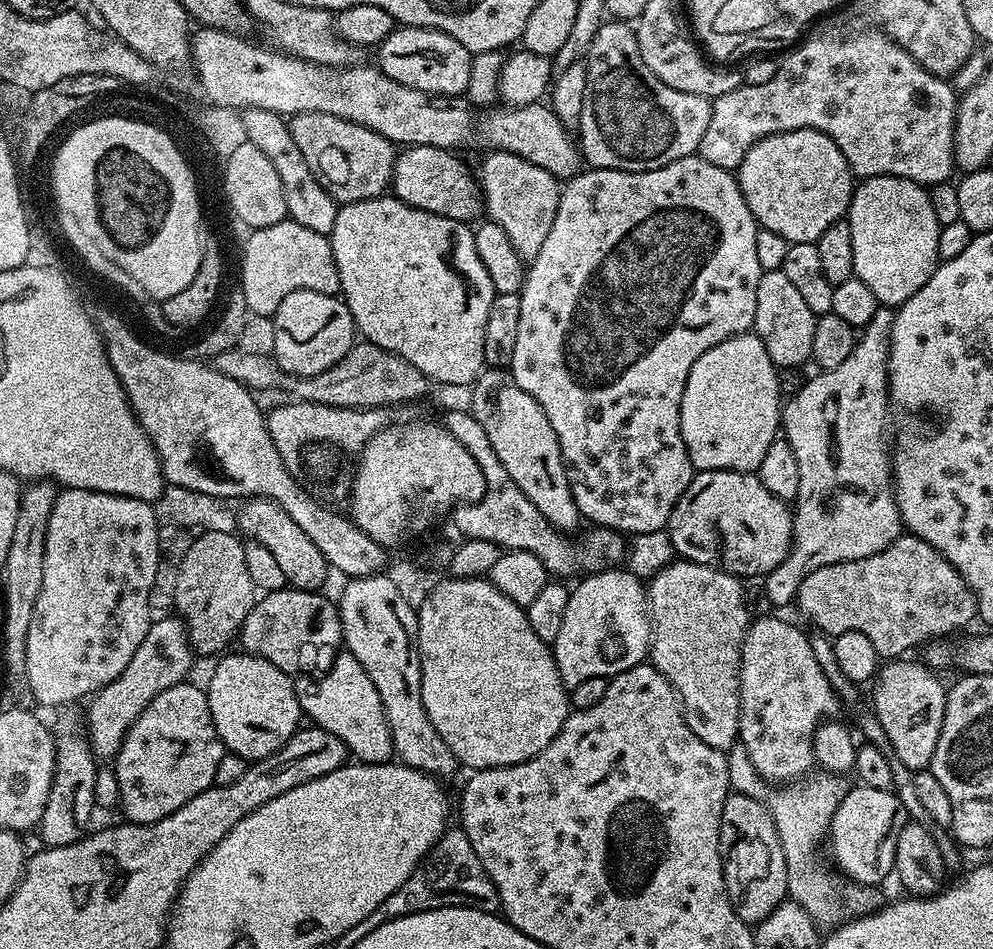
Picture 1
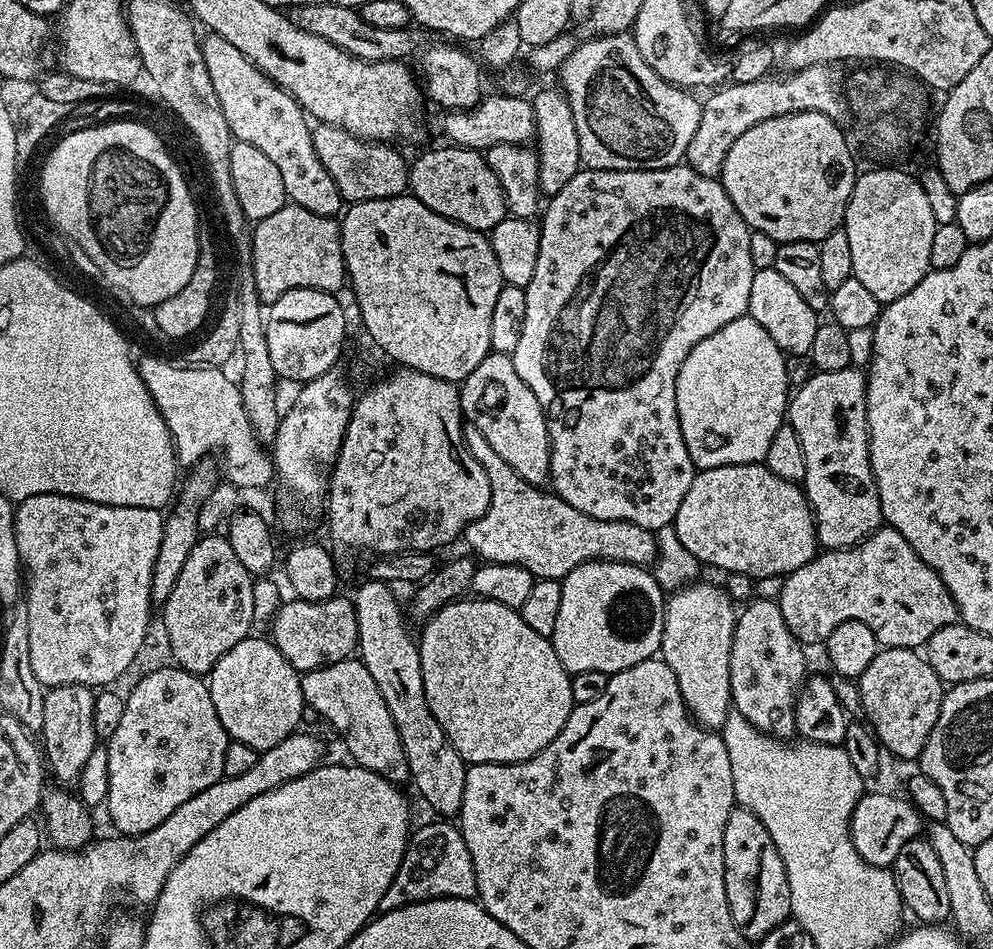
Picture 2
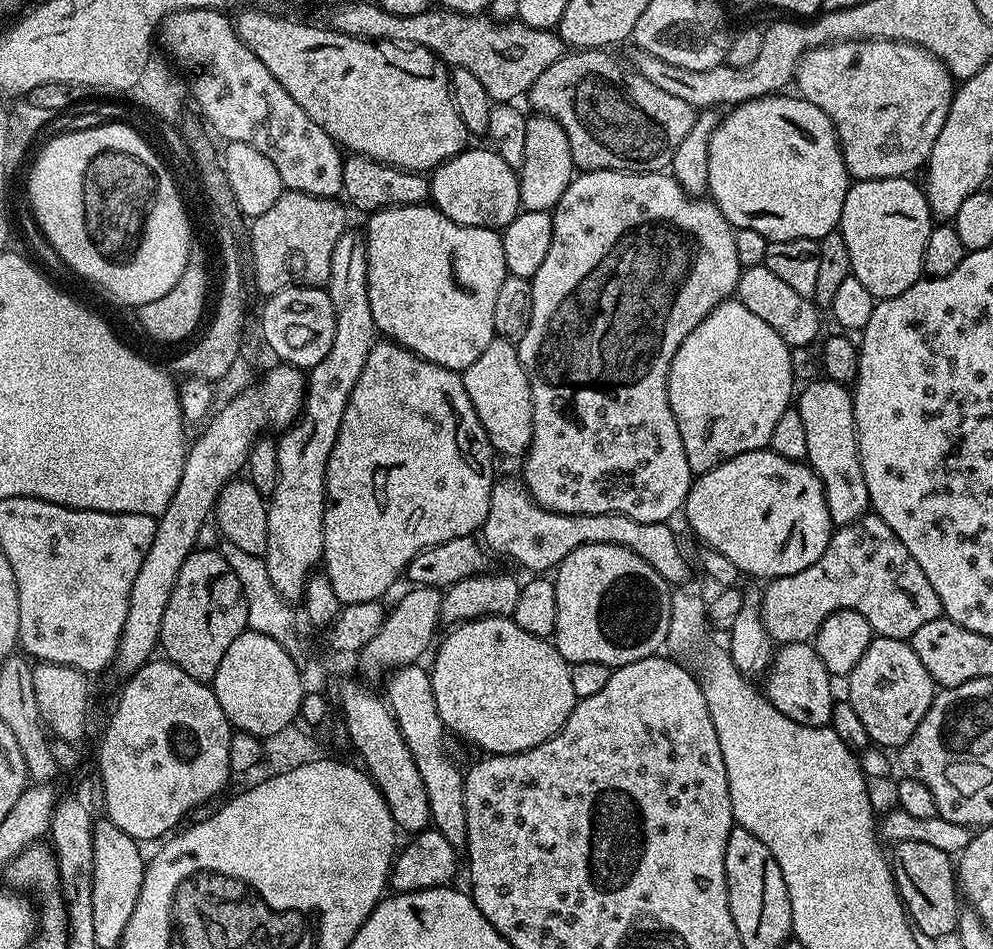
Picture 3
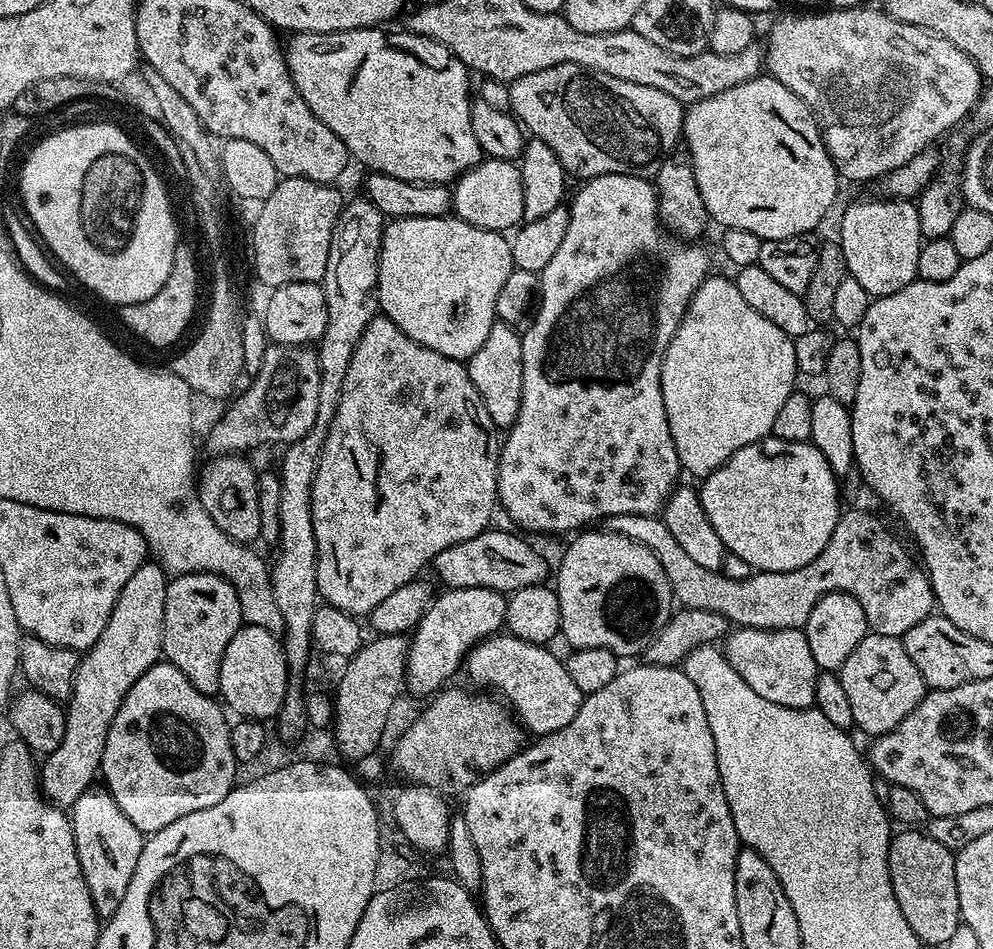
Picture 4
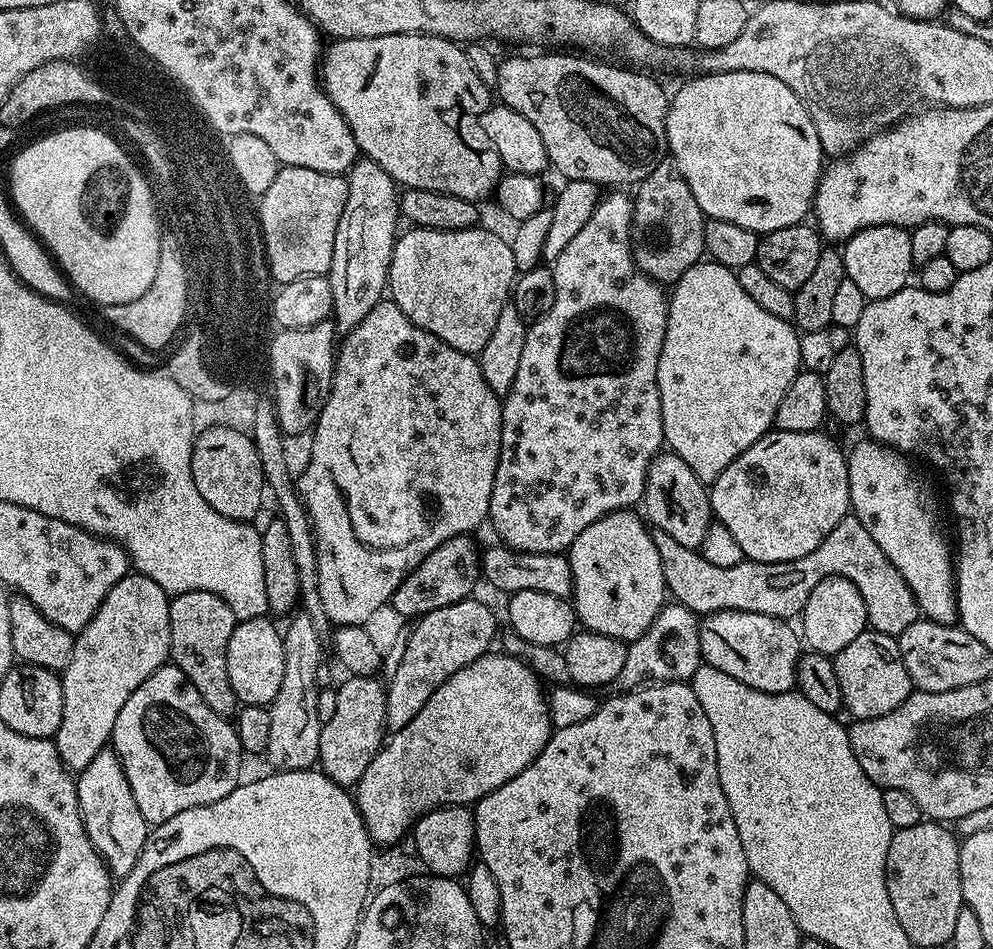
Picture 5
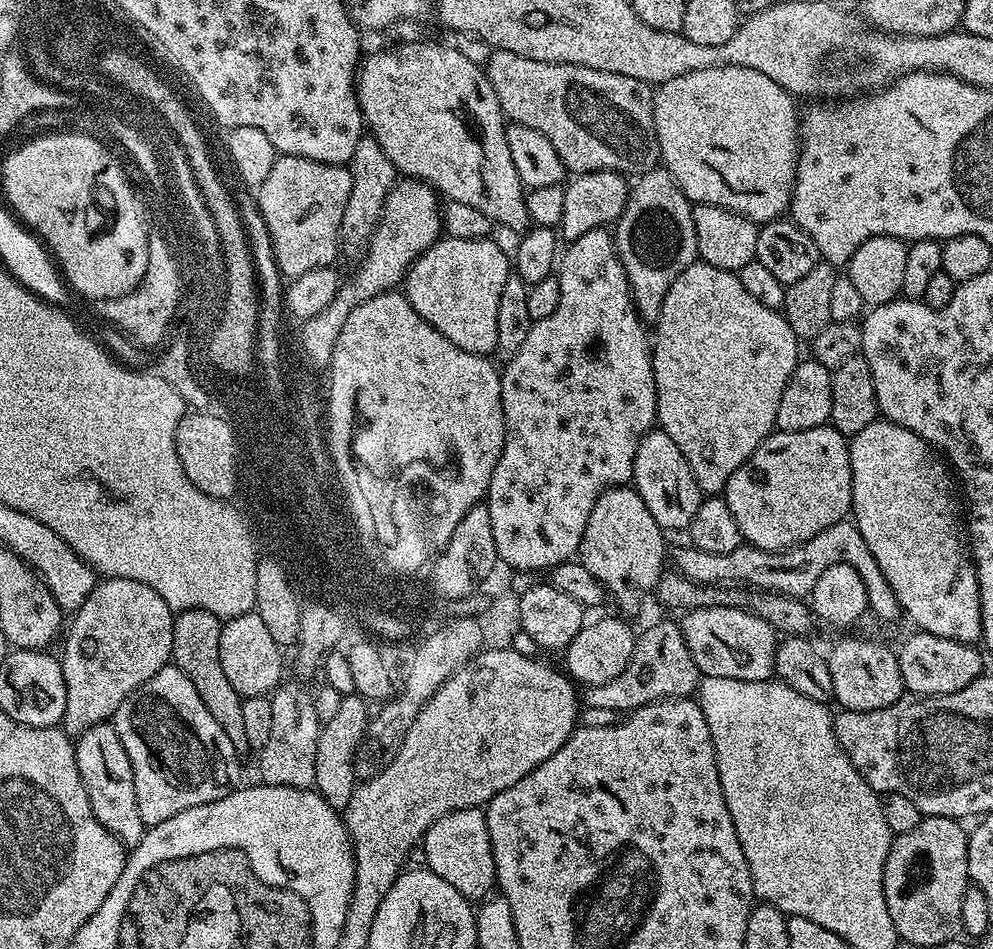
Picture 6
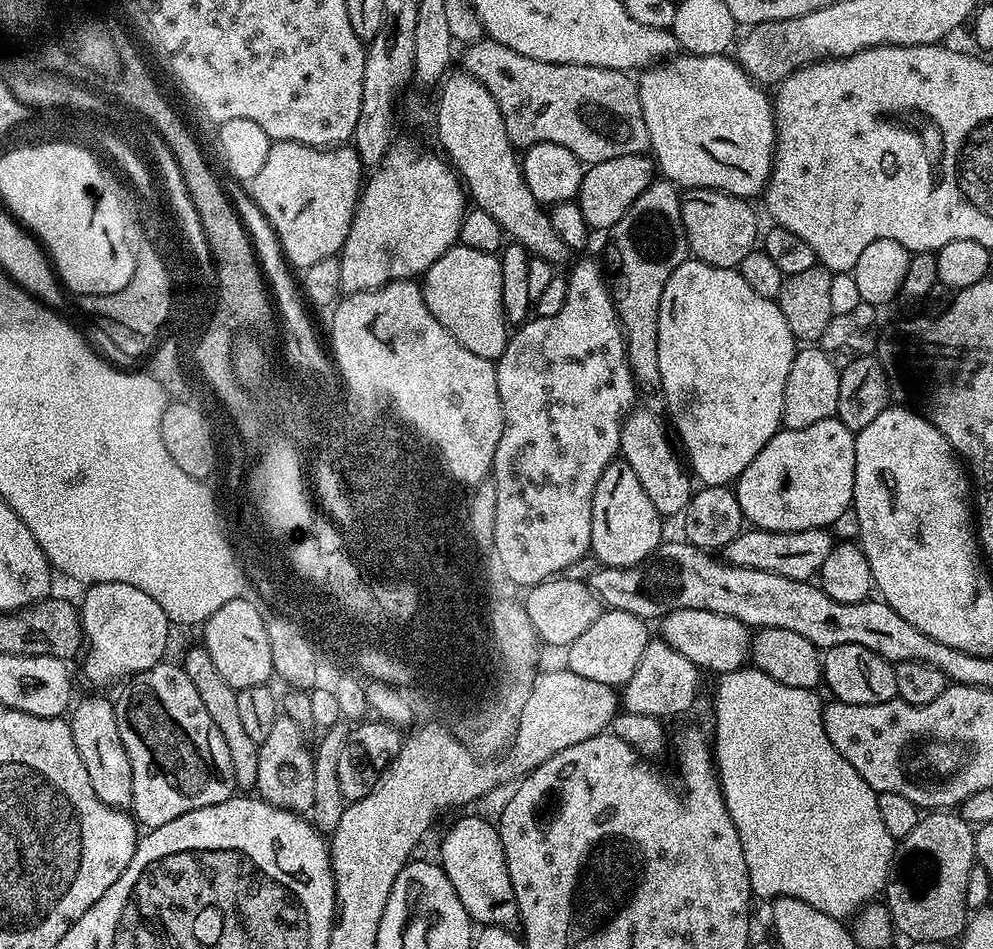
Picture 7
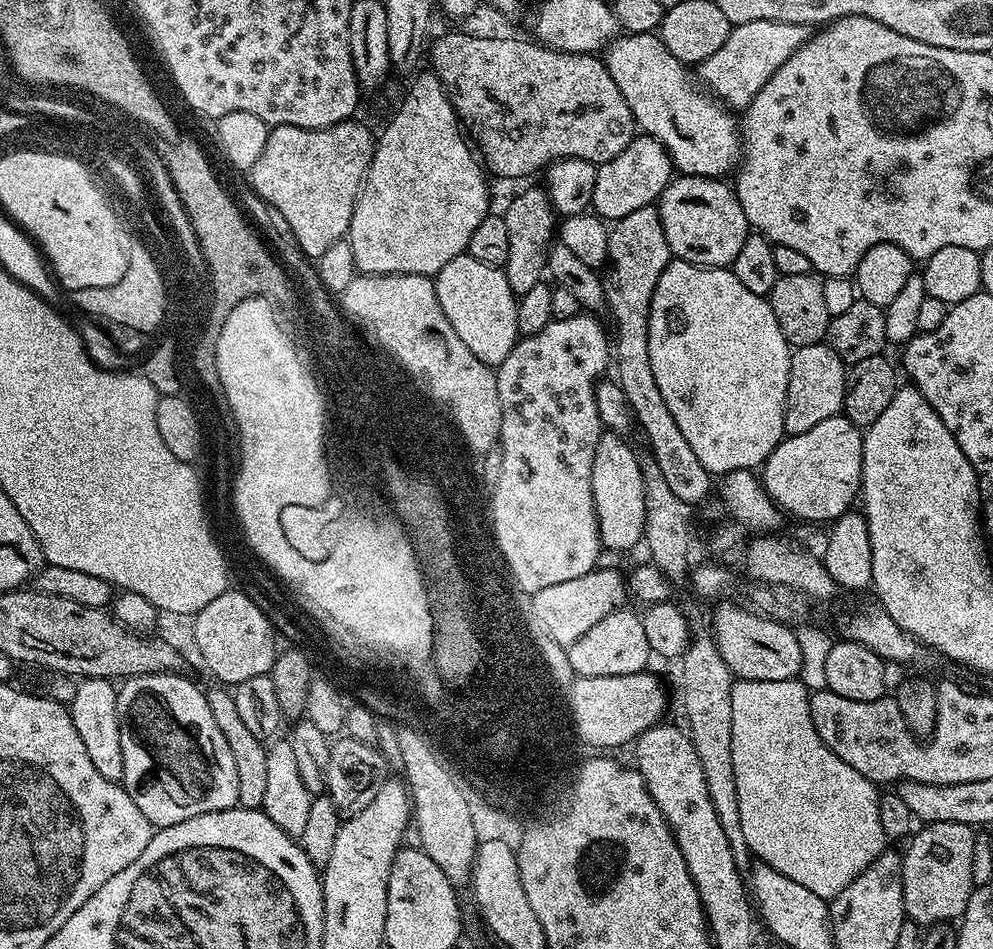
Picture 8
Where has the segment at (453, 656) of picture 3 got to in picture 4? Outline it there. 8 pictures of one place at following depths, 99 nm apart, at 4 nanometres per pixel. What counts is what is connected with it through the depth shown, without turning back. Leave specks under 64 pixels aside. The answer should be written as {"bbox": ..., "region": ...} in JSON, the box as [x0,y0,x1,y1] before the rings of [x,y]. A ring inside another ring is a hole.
{"bbox":[466,634,585,738],"region":[[[497,634],[476,645],[466,661],[466,672],[468,668],[469,678],[476,683],[473,685],[499,693],[516,719],[536,738],[562,730],[562,726],[574,722],[574,714],[578,714],[580,703],[585,698],[585,693],[580,692],[570,679],[567,663],[561,657],[559,660],[552,650],[511,634]]]}

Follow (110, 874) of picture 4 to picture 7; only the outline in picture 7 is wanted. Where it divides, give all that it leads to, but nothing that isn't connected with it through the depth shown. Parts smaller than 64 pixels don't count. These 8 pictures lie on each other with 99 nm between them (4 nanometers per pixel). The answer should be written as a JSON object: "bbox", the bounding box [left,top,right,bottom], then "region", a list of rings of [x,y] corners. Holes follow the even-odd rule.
{"bbox":[70,696,134,809],"region":[[[104,696],[77,699],[70,712],[70,723],[74,746],[78,746],[78,754],[82,754],[82,766],[86,766],[86,774],[90,774],[90,786],[94,786],[94,792],[98,798],[102,798],[102,802],[112,808],[127,809],[134,794],[134,774],[130,770],[130,754],[126,754],[126,746],[122,746],[122,734],[118,734],[115,703]]]}

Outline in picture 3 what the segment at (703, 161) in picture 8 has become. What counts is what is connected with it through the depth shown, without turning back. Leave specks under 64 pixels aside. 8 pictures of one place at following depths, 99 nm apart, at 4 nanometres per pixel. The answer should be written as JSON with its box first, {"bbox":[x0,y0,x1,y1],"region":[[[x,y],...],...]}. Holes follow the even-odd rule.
{"bbox":[707,94,850,240],"region":[[[777,94],[737,104],[710,138],[710,182],[707,195],[732,227],[755,230],[773,240],[819,240],[837,231],[850,177],[840,152],[840,140],[830,118],[799,94]]]}

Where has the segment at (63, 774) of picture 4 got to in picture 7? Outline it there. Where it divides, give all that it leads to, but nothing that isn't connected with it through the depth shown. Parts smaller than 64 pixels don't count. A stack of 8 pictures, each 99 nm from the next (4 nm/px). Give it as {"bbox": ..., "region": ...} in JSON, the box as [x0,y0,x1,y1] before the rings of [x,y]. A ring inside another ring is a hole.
{"bbox":[79,582,170,684],"region":[[[102,582],[89,584],[83,589],[84,601],[79,601],[80,624],[84,627],[86,647],[82,652],[84,676],[92,684],[112,684],[115,680],[137,676],[139,672],[150,670],[165,659],[170,621],[168,615],[138,586],[126,586],[126,582]]]}

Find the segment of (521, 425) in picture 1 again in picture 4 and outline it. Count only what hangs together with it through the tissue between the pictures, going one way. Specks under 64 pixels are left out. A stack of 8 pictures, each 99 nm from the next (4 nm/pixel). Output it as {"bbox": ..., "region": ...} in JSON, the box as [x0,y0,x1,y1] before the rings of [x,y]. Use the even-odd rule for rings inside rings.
{"bbox":[466,323,522,430],"region":[[[502,323],[490,326],[490,334],[486,334],[486,342],[474,350],[474,354],[466,362],[470,382],[474,382],[474,390],[478,390],[478,398],[482,398],[482,406],[486,406],[486,414],[490,414],[490,422],[498,430],[507,430],[518,418],[518,406],[522,406],[522,336],[515,328]]]}

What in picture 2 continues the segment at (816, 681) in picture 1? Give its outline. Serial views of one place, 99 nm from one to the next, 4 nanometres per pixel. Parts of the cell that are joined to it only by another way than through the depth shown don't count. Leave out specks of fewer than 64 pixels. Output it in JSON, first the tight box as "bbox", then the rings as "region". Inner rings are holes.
{"bbox":[730,599,806,738],"region":[[[753,599],[749,603],[745,603],[739,609],[736,618],[736,629],[734,630],[734,642],[730,646],[730,690],[732,691],[732,707],[735,711],[742,714],[742,718],[746,718],[755,728],[767,732],[770,736],[777,738],[788,738],[796,732],[796,697],[806,679],[806,671],[804,672],[804,652],[799,640],[794,638],[794,634],[790,634],[790,626],[786,626],[786,618],[782,618],[782,610],[779,603],[774,600]]]}

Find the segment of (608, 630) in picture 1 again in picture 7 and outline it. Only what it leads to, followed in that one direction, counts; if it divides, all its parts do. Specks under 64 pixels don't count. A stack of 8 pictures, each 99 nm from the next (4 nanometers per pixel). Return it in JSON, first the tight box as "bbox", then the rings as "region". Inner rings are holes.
{"bbox":[590,458,665,568],"region":[[[617,458],[602,470],[598,486],[594,486],[590,518],[591,555],[600,559],[605,568],[635,568],[643,565],[662,543],[660,535],[665,522],[659,510],[642,490],[638,477],[627,462]]]}

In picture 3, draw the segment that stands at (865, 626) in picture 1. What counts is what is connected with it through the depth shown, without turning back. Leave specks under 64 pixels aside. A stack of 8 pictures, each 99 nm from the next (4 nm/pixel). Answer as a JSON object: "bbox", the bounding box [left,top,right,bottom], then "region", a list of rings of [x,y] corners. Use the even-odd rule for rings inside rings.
{"bbox":[758,514,942,646],"region":[[[865,514],[859,516],[854,522],[839,525],[839,527],[833,531],[830,542],[822,554],[822,558],[818,558],[818,562],[814,562],[814,566],[806,566],[806,570],[798,570],[798,574],[786,574],[776,580],[769,580],[765,588],[768,589],[764,592],[764,601],[759,601],[758,604],[760,617],[764,623],[764,629],[768,632],[769,636],[772,637],[773,641],[780,646],[785,644],[806,644],[815,641],[822,622],[826,622],[826,618],[838,610],[854,610],[858,614],[862,614],[862,618],[866,618],[866,622],[870,622],[872,631],[876,636],[885,636],[886,638],[907,641],[911,641],[914,630],[926,626],[926,622],[934,622],[935,620],[941,619],[942,616],[942,609],[938,602],[938,594],[934,594],[934,586],[930,586],[930,578],[926,578],[926,574],[922,574],[922,566],[918,566],[918,562],[914,562],[910,550],[906,550],[906,546],[902,546],[902,538],[898,538],[898,534],[894,534],[894,530],[890,526],[886,526],[886,522],[882,522],[882,518],[875,514]]]}

